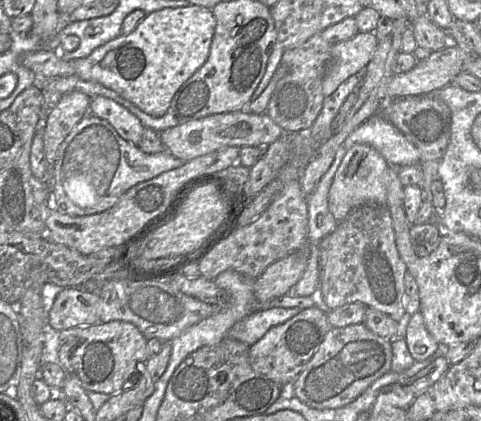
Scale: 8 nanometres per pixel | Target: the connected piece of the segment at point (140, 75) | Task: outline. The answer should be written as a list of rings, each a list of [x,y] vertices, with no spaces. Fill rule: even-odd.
[[[190,4],[147,14],[134,31],[96,48],[89,56],[64,60],[52,50],[26,53],[22,64],[38,78],[77,76],[114,90],[152,117],[162,117],[178,89],[207,61],[216,20],[212,10]]]

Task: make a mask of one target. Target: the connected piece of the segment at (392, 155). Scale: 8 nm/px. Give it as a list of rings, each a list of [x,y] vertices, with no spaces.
[[[376,113],[361,123],[344,141],[342,147],[347,151],[357,144],[367,144],[377,150],[392,167],[419,164],[417,148],[388,120]]]

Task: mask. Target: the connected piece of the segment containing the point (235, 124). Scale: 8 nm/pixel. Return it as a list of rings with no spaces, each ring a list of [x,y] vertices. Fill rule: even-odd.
[[[245,110],[209,115],[157,133],[166,151],[188,162],[227,147],[267,147],[282,135],[283,130],[267,114],[253,114]]]

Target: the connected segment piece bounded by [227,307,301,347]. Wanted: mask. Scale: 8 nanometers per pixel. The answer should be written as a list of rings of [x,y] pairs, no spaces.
[[[275,307],[257,311],[236,322],[228,331],[227,337],[251,346],[260,340],[272,327],[280,325],[296,316],[301,309]]]

